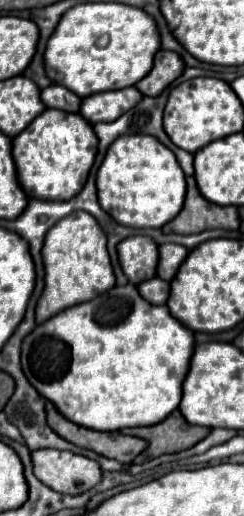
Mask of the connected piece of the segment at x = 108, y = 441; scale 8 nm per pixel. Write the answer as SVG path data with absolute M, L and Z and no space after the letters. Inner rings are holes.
M51 402L45 404L45 412L47 412L47 424L63 440L73 442L79 448L93 450L105 458L113 458L121 464L131 464L133 458L139 456L147 446L145 440L135 438L135 436L123 436L119 432L97 432L97 430L81 428L81 426L69 422L67 418L63 418Z

